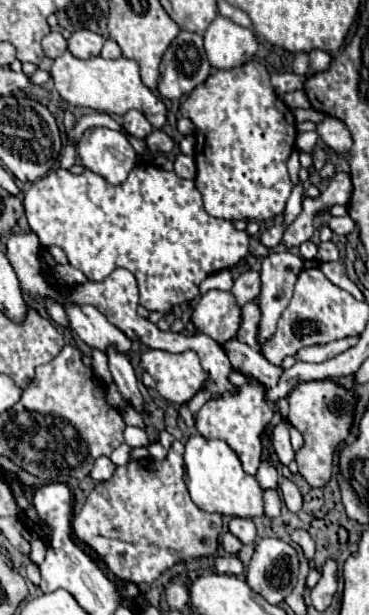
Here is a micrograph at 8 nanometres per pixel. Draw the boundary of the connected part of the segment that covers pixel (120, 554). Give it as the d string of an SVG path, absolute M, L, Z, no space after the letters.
M174 440L164 460L144 458L132 460L126 466L116 468L114 476L106 482L96 484L90 492L82 512L72 520L72 528L78 540L88 544L120 580L134 584L152 584L166 570L178 562L196 562L206 556L216 556L220 544L218 536L222 530L222 516L200 510L192 500L184 484L184 464L182 464L184 446Z

